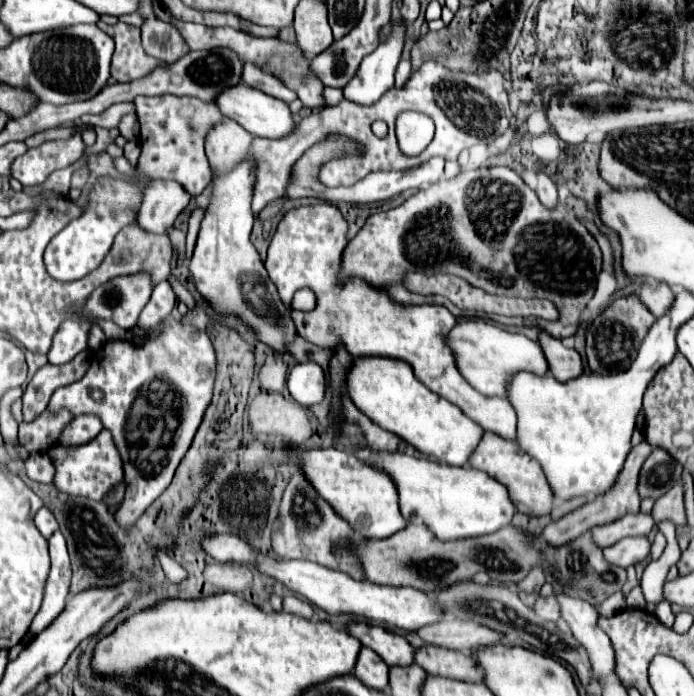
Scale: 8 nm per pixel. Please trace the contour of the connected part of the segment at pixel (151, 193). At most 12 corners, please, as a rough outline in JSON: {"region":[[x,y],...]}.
{"region":[[150,181],[138,223],[166,233],[192,195],[178,181]]}

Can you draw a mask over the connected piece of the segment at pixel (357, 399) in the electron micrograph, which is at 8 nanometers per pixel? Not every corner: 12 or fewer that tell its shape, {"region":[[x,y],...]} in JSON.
{"region":[[358,357],[358,411],[460,467],[484,429],[402,359]]}

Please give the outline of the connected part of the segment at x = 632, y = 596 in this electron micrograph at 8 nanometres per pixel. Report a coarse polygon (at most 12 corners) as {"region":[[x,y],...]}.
{"region":[[640,587],[626,597],[628,609],[644,609],[646,601]]}

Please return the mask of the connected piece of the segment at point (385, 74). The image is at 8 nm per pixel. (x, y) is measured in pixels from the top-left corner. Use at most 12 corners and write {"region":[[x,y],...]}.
{"region":[[404,27],[366,55],[344,99],[372,105],[394,87]]}

